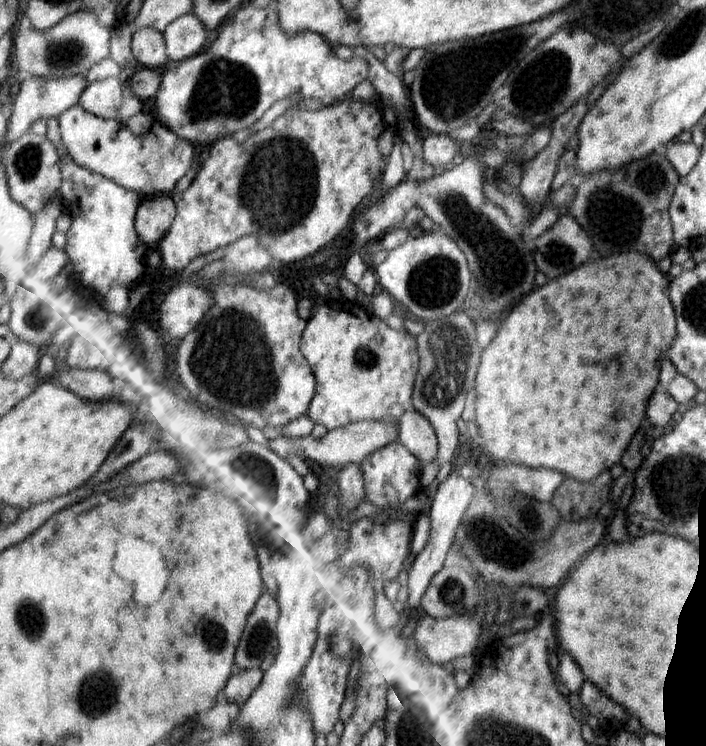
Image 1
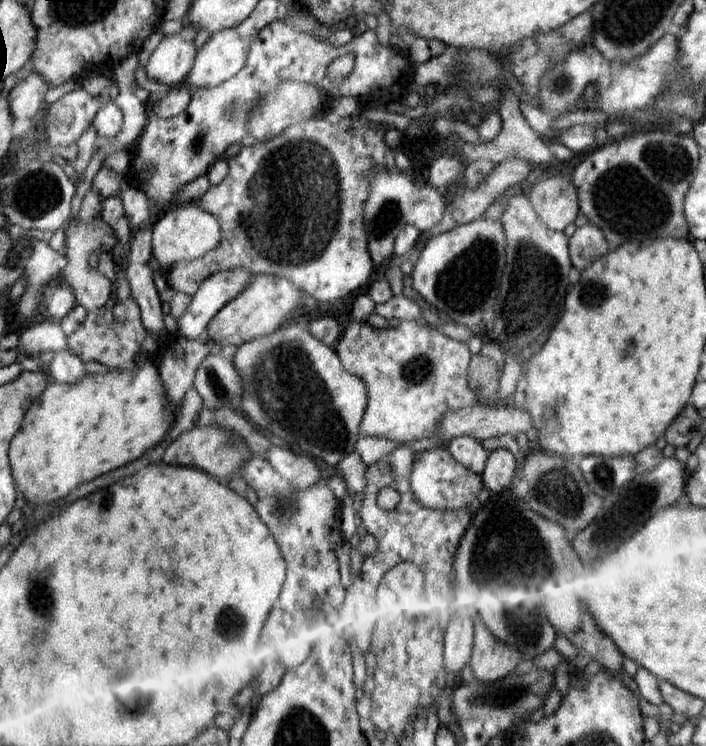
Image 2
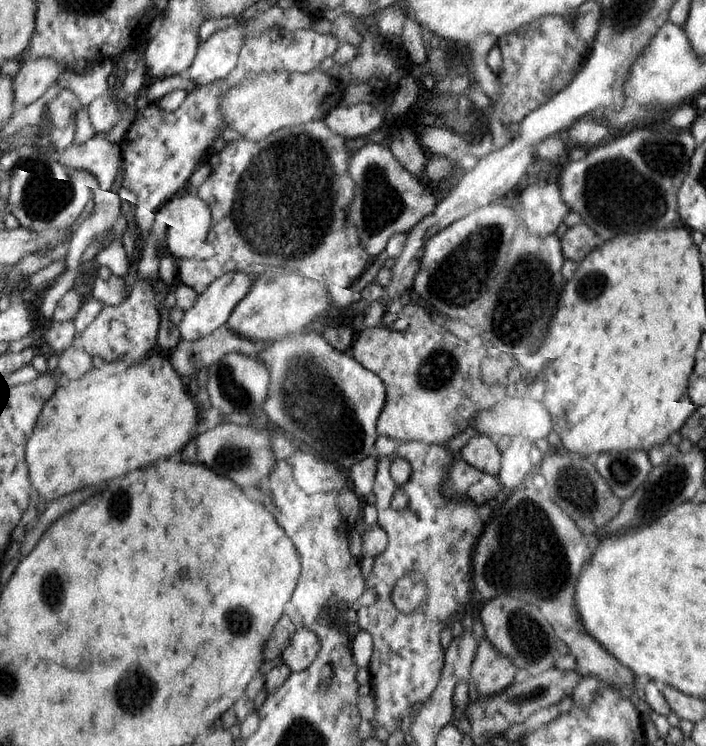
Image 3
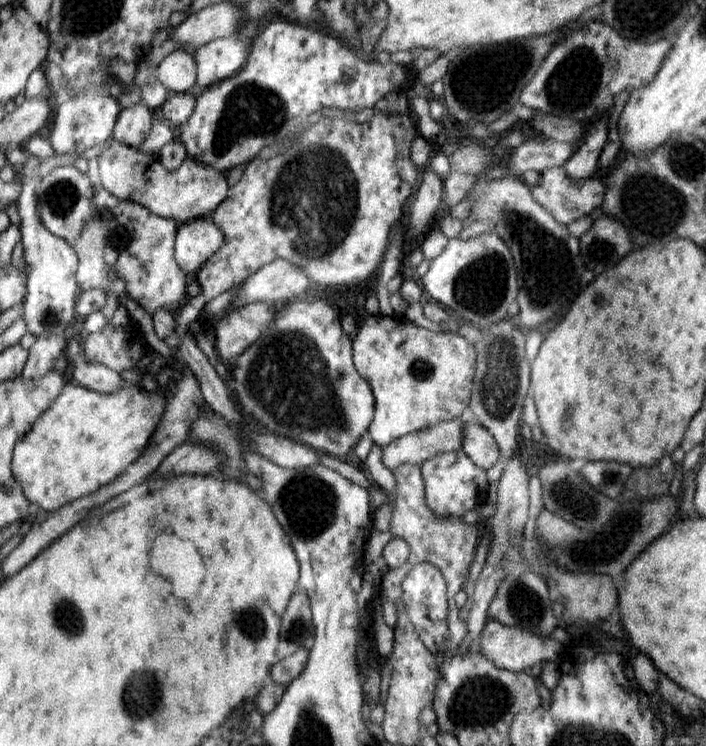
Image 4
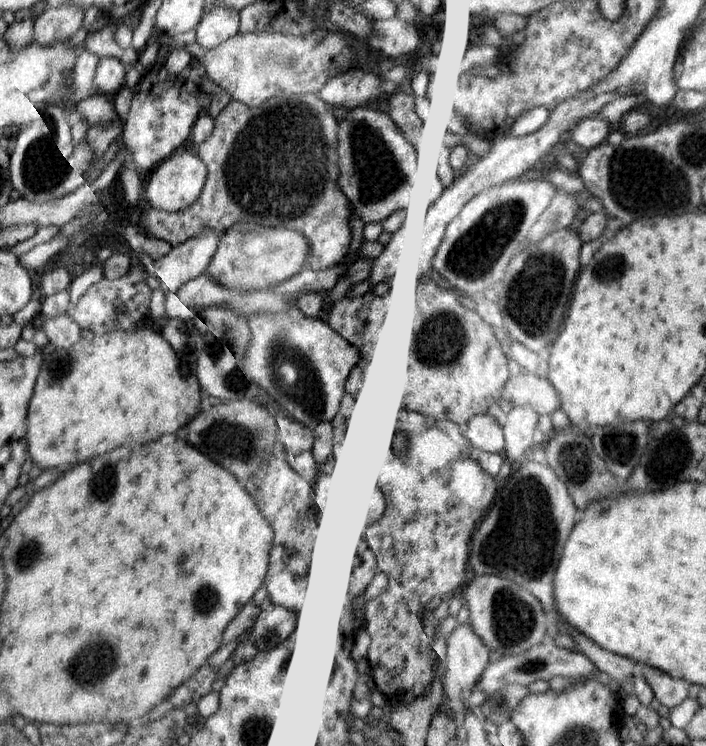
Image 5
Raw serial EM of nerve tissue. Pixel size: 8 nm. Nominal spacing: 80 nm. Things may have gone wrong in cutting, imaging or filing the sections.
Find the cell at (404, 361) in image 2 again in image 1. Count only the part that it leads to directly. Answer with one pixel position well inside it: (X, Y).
(366, 372)

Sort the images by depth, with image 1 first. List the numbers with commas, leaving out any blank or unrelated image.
1, 4, 2, 3, 5

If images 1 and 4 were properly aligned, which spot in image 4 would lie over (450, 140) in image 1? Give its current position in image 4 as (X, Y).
(486, 145)

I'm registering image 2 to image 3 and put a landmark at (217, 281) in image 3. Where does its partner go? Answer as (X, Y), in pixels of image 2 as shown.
(201, 280)

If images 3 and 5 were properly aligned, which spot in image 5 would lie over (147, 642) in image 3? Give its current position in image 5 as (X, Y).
(116, 618)

